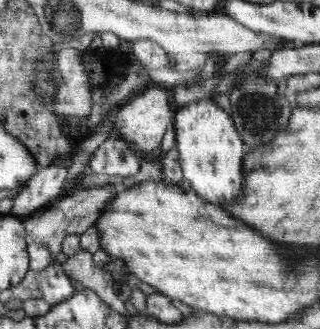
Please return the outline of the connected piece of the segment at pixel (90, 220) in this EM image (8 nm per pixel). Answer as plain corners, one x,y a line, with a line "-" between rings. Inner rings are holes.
113,183
93,189
77,190
66,196
61,196
49,207
23,219
30,269
34,272
41,272
43,268
47,268
49,264
53,263
55,256
62,252
63,239
68,234
81,235
83,232
87,232
87,228
94,224
102,210
119,194
116,192
117,189

